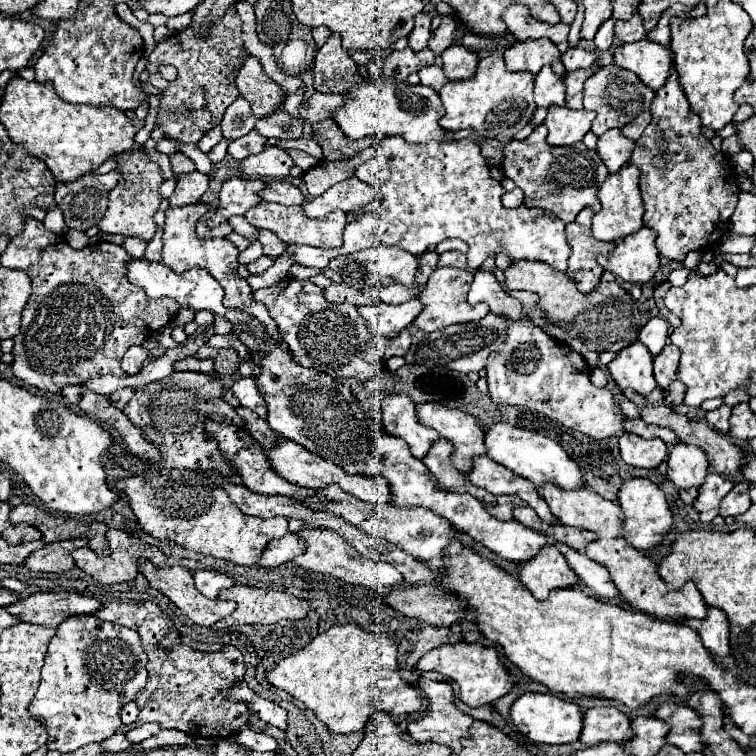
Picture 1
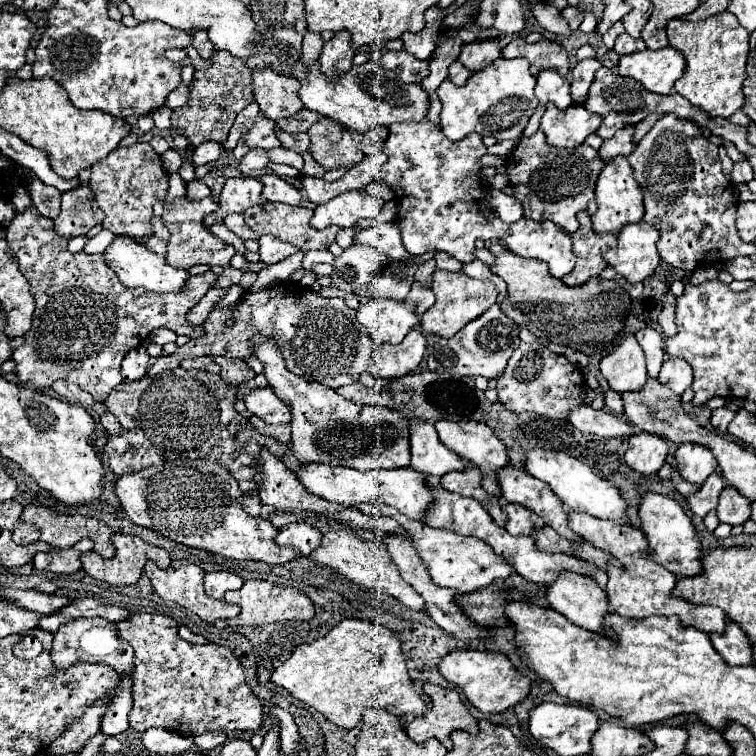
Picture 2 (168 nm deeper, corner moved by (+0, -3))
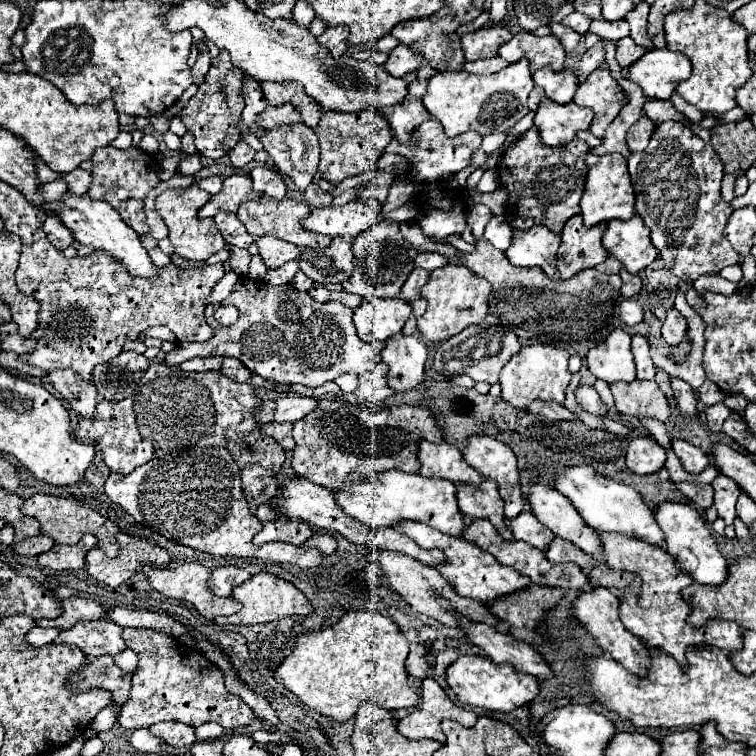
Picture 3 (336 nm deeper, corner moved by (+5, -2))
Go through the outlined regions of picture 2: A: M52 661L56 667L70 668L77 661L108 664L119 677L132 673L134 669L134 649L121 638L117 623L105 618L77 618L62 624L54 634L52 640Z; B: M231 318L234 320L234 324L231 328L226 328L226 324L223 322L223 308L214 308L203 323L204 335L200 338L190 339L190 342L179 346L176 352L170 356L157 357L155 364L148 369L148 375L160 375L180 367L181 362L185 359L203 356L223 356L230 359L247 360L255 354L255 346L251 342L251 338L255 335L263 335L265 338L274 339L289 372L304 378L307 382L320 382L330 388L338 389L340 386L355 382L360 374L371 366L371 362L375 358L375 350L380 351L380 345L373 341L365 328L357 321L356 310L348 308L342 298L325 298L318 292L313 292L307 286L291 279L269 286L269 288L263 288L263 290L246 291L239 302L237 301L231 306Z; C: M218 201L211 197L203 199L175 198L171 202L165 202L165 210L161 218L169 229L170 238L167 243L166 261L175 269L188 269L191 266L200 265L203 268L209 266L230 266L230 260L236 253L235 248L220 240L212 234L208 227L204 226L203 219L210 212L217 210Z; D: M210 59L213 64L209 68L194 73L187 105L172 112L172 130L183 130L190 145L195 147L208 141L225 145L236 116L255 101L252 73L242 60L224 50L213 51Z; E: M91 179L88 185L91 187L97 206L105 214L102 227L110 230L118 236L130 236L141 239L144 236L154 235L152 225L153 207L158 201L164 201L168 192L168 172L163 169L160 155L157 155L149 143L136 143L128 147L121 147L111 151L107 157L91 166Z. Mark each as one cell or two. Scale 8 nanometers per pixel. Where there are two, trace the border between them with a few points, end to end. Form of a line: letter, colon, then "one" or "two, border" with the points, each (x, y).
A: one
B: one
C: one
D: one
E: one

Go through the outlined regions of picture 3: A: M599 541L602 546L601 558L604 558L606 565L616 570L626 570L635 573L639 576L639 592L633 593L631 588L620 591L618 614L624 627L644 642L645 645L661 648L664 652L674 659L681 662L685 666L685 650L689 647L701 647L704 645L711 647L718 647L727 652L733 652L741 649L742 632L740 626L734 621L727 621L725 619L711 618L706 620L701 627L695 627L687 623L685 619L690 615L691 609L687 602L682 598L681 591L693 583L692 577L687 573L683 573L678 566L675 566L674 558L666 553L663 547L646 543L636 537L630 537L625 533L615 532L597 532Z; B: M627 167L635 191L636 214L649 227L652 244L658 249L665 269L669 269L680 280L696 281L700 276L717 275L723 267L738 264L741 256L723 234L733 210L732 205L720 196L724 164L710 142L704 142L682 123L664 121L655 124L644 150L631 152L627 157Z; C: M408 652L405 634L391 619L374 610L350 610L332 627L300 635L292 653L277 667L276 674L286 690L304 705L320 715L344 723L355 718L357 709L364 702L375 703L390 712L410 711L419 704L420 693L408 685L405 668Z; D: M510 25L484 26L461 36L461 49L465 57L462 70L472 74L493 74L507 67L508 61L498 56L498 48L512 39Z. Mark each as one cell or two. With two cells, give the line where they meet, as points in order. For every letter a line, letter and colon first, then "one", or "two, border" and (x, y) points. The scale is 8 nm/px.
A: one
B: one
C: one
D: two, border (497, 56), (481, 59), (465, 61)

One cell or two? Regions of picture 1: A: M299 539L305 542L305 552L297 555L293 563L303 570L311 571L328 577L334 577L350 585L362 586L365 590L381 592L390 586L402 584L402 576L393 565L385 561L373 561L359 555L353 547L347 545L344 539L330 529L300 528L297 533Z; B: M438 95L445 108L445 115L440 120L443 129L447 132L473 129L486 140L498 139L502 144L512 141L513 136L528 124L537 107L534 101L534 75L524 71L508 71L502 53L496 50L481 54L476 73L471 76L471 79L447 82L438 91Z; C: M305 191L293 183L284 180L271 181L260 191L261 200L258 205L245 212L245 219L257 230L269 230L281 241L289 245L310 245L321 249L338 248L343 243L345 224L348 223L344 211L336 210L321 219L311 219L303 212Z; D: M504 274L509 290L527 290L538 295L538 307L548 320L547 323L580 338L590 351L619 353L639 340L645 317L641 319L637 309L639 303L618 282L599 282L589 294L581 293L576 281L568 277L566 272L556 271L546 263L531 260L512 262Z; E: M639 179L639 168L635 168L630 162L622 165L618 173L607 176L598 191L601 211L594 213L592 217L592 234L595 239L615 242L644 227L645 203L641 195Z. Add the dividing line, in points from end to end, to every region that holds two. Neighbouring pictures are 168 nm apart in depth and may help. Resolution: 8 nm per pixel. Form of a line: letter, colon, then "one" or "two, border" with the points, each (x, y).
A: one
B: one
C: two, border (262, 200), (282, 204), (301, 206)
D: one
E: one

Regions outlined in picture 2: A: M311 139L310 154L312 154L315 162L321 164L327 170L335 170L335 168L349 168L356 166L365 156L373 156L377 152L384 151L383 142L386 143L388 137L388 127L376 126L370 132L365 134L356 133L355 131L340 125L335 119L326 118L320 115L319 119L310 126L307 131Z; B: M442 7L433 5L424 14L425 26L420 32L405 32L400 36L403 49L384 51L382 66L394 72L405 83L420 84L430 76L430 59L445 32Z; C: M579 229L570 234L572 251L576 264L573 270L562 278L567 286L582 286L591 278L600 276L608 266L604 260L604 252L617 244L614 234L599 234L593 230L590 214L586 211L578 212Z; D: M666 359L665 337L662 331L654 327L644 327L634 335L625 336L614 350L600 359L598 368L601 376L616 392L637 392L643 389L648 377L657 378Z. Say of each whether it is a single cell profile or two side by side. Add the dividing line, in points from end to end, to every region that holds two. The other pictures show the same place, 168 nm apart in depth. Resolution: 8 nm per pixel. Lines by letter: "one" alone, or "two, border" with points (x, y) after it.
A: one
B: two, border (403, 49), (420, 59), (429, 59)
C: one
D: two, border (634, 335), (636, 342), (643, 352), (648, 376)

